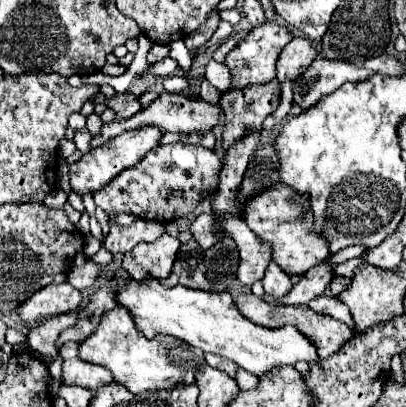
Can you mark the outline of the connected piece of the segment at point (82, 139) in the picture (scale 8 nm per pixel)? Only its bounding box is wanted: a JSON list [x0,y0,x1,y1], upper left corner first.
[74,128,90,154]

